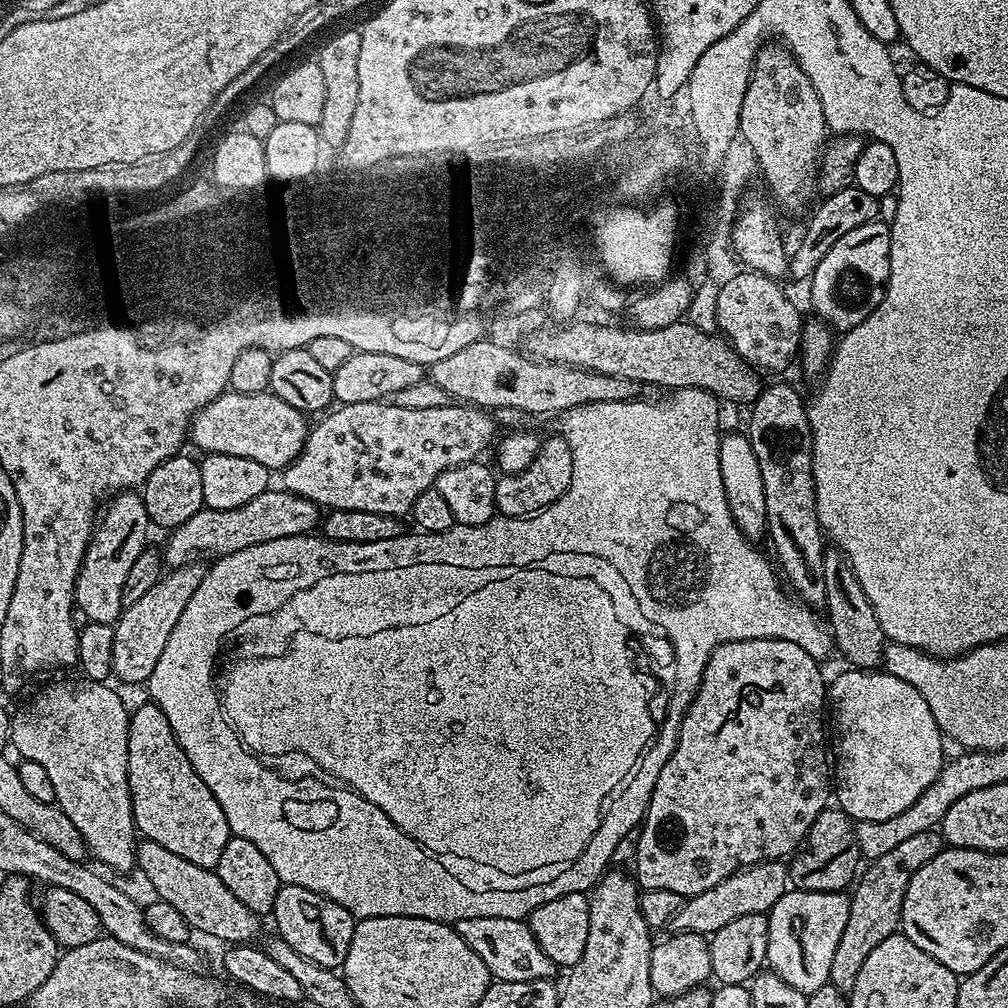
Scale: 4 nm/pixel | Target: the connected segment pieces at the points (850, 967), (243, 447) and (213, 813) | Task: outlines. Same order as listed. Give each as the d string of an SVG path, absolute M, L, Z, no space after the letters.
M939 831L913 834L907 842L900 843L887 854L882 854L882 858L871 861L867 865L869 868L865 867L859 873L850 892L850 918L846 922L846 930L842 930L842 938L838 938L838 950L834 950L834 963L830 966L828 982L839 992L852 992L870 950L874 950L878 942L883 942L885 938L895 936L901 931L900 919L906 886L910 886L910 878L914 878L914 874L918 874L918 870L922 870L922 866L926 866L926 862L930 862L930 858L934 858L940 851L942 837Z
M225 390L193 416L190 440L204 454L234 454L234 458L251 458L270 470L283 470L304 449L310 427L304 420L305 413L290 406L290 402L282 402L271 390L258 394Z
M151 702L137 707L128 718L128 785L136 830L143 839L158 842L158 846L166 846L166 850L178 854L178 858L186 858L186 862L194 862L194 866L215 869L230 835L226 814L222 814L218 798L210 794L210 786L198 778L198 770L194 770L190 758L186 758L182 746L176 740L174 730L170 730L166 714L162 714L159 706Z

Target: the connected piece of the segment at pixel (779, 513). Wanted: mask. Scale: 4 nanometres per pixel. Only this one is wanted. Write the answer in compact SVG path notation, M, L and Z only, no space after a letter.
M772 384L769 388L767 385L755 404L751 405L750 412L752 417L748 420L746 435L753 444L754 455L758 458L759 469L762 470L768 519L766 536L767 539L772 539L772 548L776 551L775 563L787 587L789 589L792 587L796 591L793 593L799 599L809 606L823 606L826 602L826 578L822 570L822 562L826 537L824 529L820 527L816 509L816 483L812 477L812 427L808 421L806 400L803 400L788 384Z

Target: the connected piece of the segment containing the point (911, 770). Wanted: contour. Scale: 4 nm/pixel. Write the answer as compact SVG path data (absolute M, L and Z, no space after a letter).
M847 670L841 676L831 677L826 688L826 704L830 709L830 720L836 723L836 756L834 752L834 800L841 812L846 813L853 822L886 822L886 818L894 818L894 814L902 814L902 810L910 810L918 798L922 798L924 791L938 778L944 769L946 755L944 744L946 737L941 732L938 722L934 722L934 714L930 714L930 706L926 706L926 698L910 686L910 682L902 682L902 678L894 678L887 670Z

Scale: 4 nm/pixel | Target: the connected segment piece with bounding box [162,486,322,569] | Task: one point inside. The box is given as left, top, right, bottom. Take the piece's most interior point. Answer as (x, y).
(275, 513)

